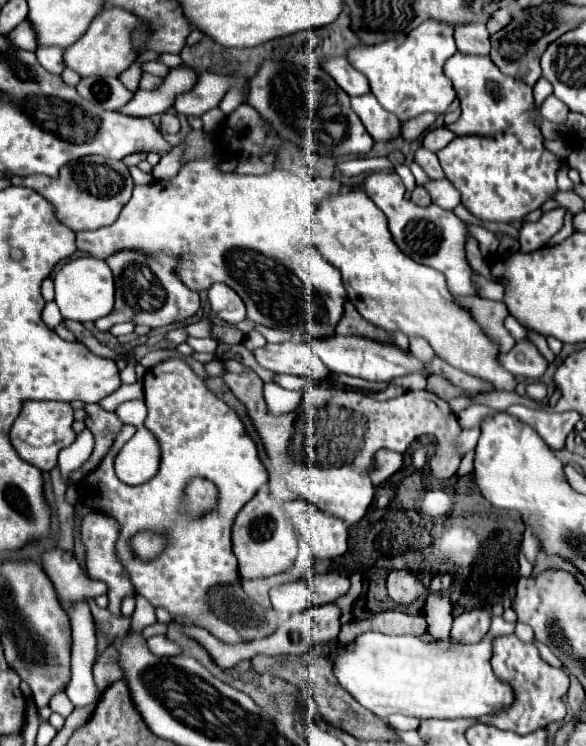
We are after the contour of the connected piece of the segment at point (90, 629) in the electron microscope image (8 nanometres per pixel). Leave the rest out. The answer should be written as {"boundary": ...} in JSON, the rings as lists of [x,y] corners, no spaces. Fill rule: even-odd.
{"boundary":[[[76,603],[70,607],[72,623],[72,675],[66,687],[74,707],[86,707],[98,701],[100,693],[96,689],[92,667],[96,661],[96,631],[92,623],[92,613],[86,603]]]}

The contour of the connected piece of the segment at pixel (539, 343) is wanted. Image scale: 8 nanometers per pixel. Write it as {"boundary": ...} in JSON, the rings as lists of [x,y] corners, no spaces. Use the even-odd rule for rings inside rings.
{"boundary":[[[527,331],[527,333],[531,341],[536,345],[536,347],[541,352],[541,354],[545,357],[545,359],[549,363],[553,362],[555,359],[555,355],[549,348],[546,338],[532,331]]]}

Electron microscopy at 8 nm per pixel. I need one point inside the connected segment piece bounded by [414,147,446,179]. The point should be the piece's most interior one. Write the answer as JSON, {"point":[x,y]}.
{"point":[426,159]}

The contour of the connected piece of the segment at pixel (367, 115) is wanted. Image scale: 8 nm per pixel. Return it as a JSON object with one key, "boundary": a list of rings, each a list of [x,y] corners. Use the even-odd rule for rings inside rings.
{"boundary":[[[372,93],[354,97],[352,111],[360,117],[362,125],[374,141],[392,141],[400,137],[400,121],[396,119],[396,115],[384,111],[384,107],[380,107],[378,99]]]}

